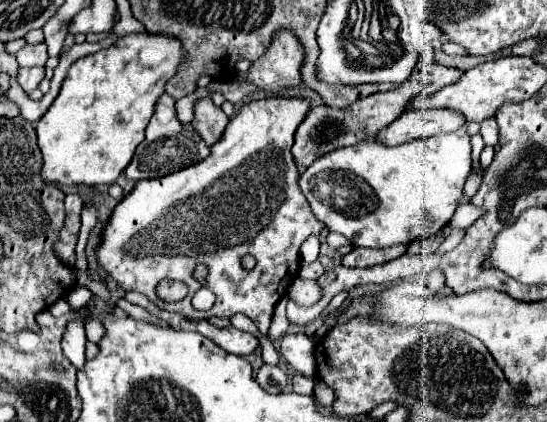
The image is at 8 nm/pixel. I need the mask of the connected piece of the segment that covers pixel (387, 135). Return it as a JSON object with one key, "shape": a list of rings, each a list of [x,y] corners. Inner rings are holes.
{"shape":[[[421,109],[421,111],[405,111],[391,125],[383,127],[377,133],[381,145],[403,145],[413,139],[427,139],[437,133],[457,131],[465,127],[467,121],[463,115],[451,109]]]}

